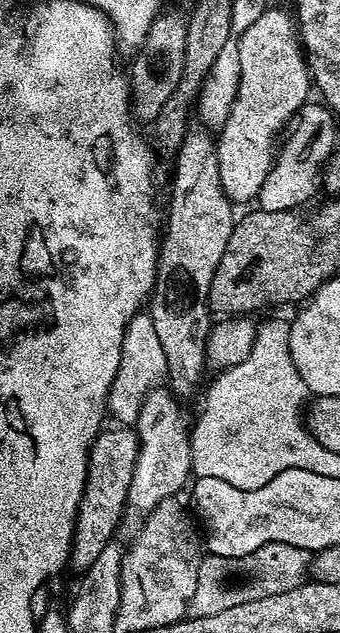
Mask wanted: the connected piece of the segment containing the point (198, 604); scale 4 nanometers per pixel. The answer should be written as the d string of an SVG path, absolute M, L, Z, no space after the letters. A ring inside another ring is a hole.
M270 542L264 547L244 558L226 558L211 554L205 555L199 564L198 581L195 584L194 596L188 605L187 617L214 616L228 608L267 598L275 594L282 594L292 588L302 585L309 577L311 571L313 551L302 550L300 547L280 542ZM236 572L254 572L256 583L242 590L226 588L225 584L231 574Z

